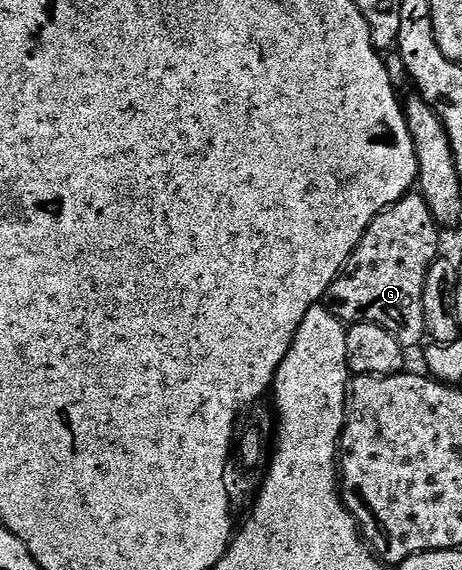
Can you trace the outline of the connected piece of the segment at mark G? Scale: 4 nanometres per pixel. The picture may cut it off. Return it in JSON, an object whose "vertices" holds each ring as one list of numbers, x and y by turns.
{"vertices":[[413,190,392,204,384,212,379,212,368,228,368,233,358,242,351,258,344,263,344,270,328,288,327,307,345,325,373,324,382,326,396,339,401,348,411,350,426,340,426,322,423,316,423,287,426,286,427,272,437,260,440,251,440,236,436,219,430,214,428,203,419,191]]}

